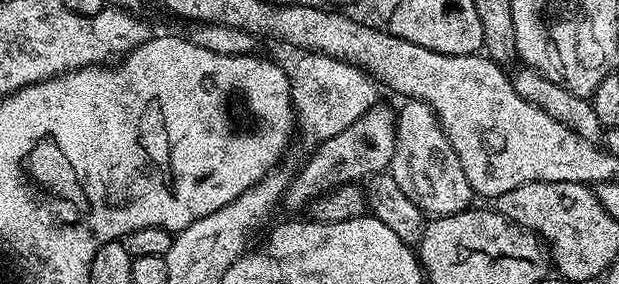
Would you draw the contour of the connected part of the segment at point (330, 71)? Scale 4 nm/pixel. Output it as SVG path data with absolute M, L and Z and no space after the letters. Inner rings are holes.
M304 53L290 69L292 82L292 108L294 121L301 133L311 143L319 143L346 131L362 115L377 104L377 82L363 69L325 53Z

